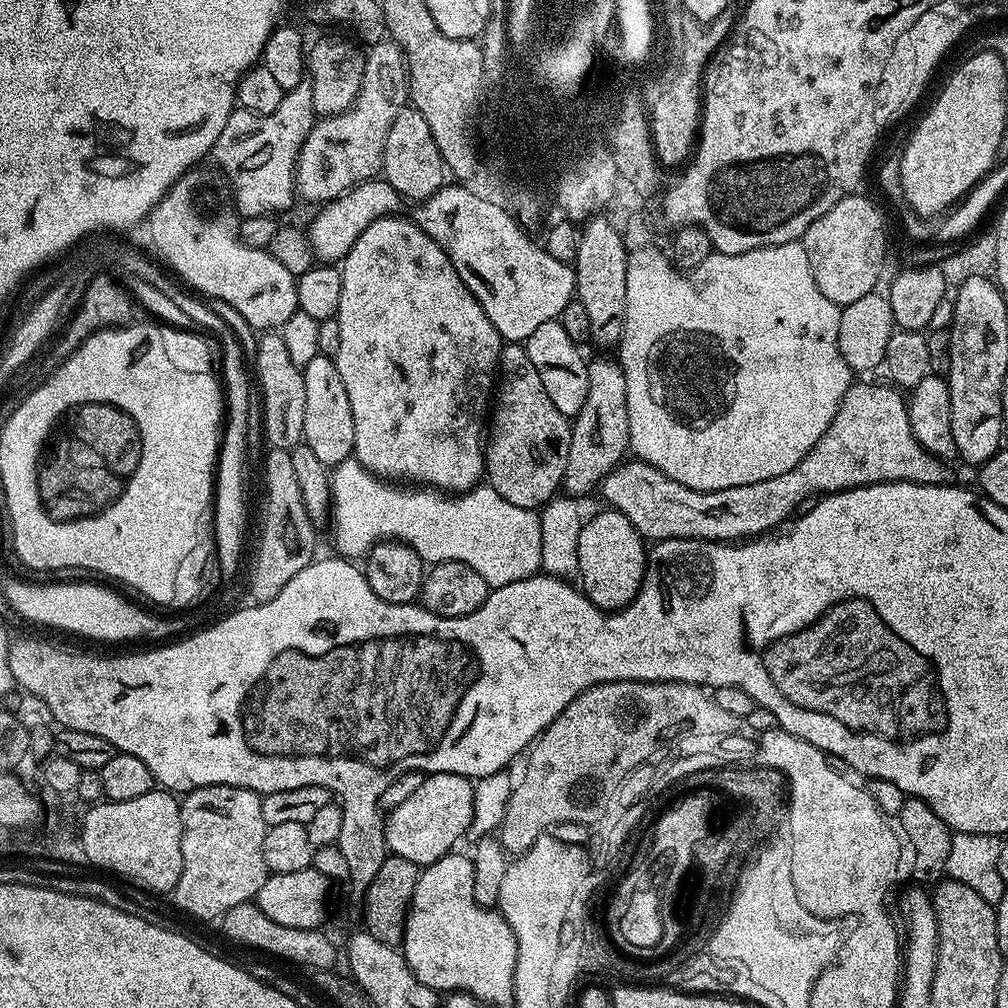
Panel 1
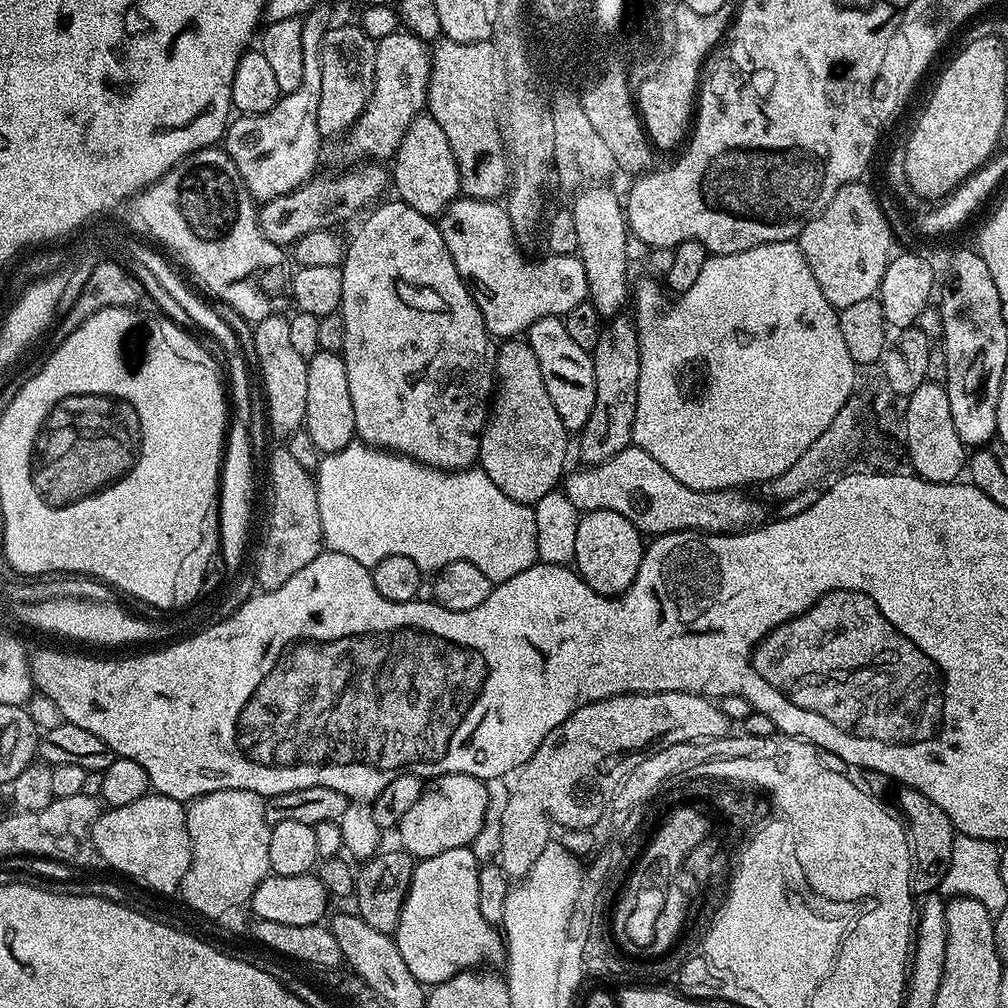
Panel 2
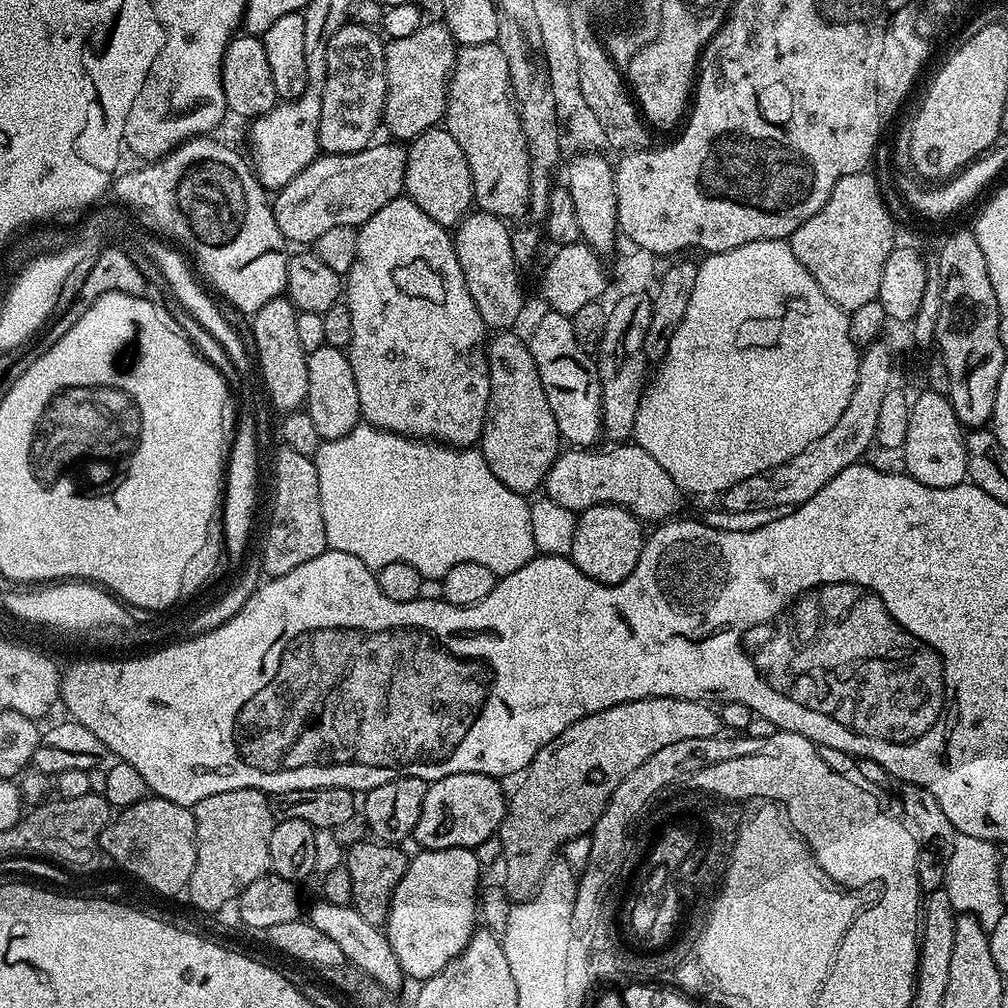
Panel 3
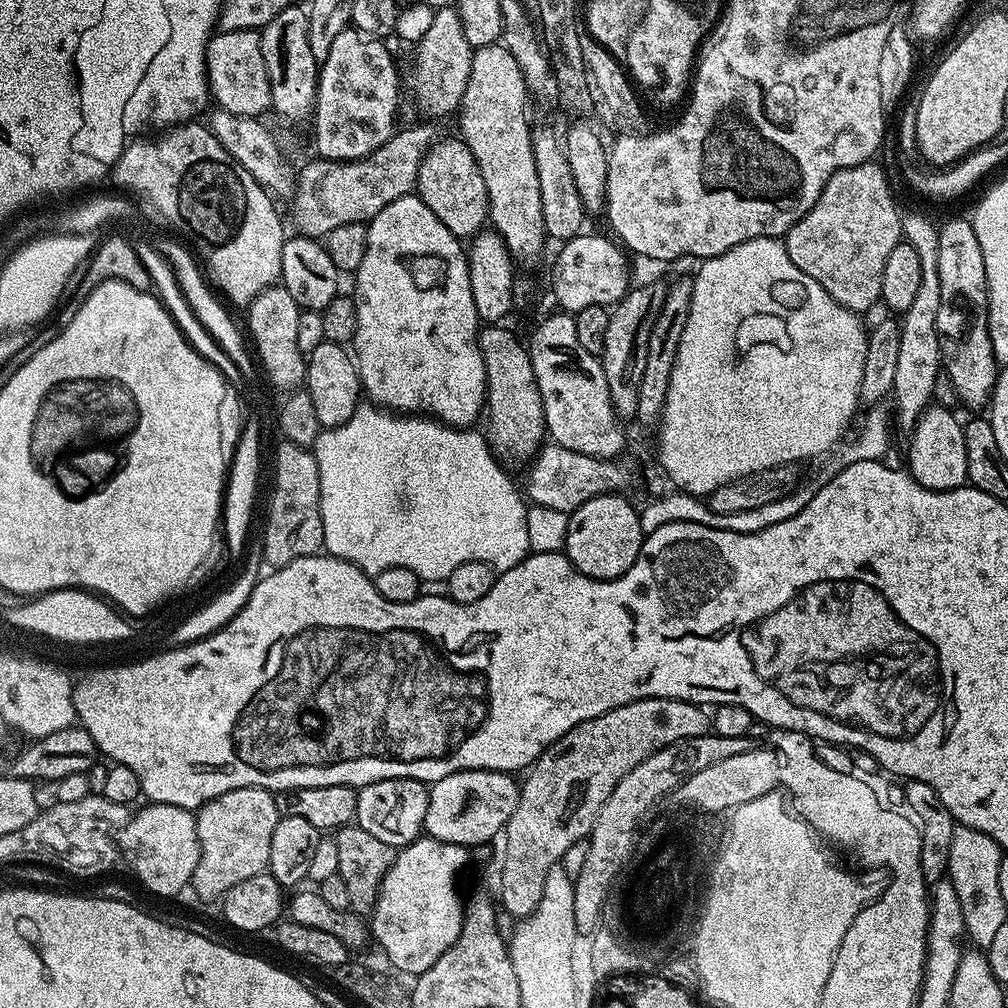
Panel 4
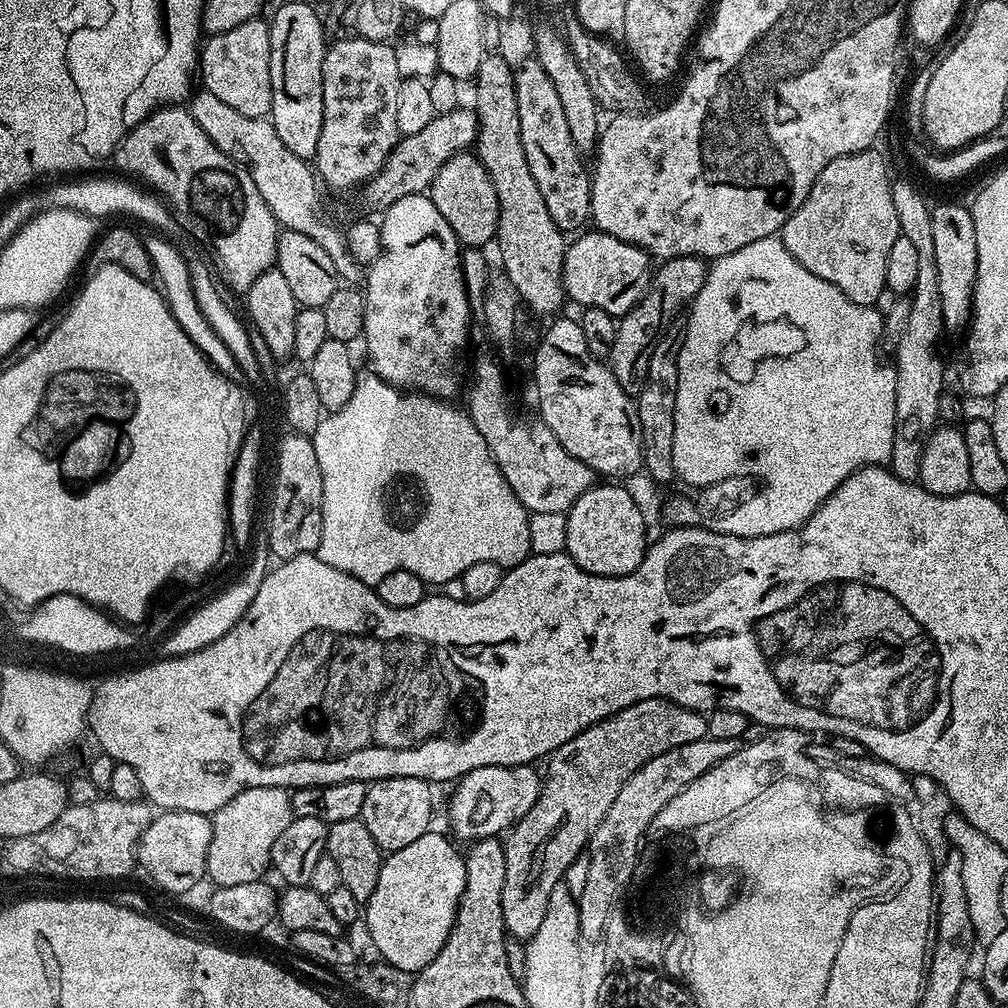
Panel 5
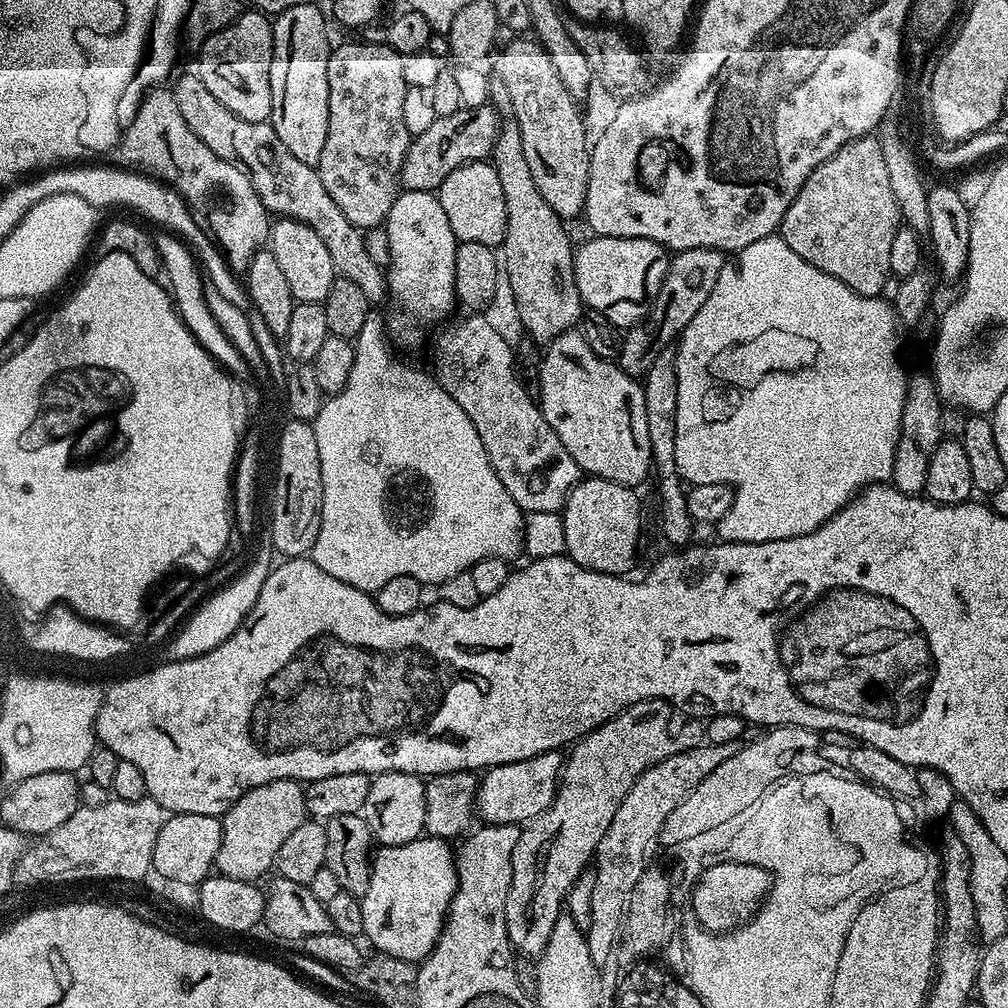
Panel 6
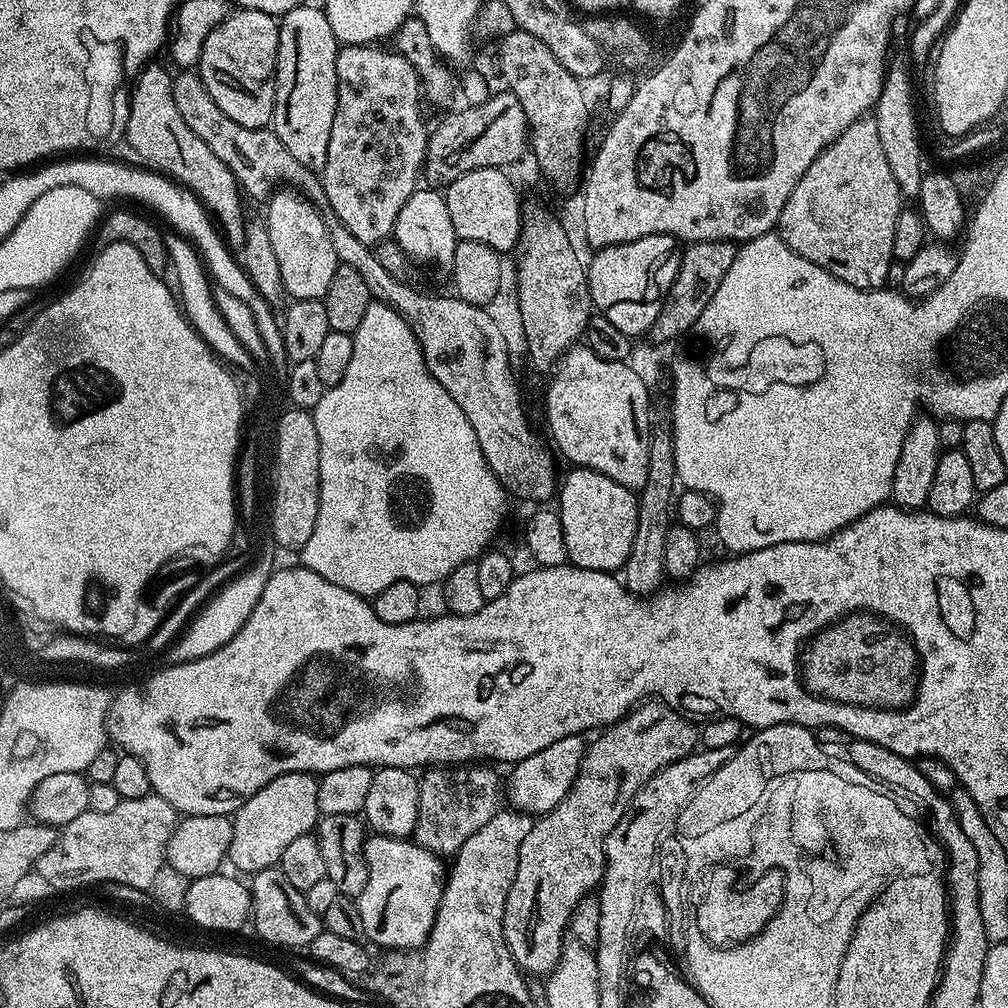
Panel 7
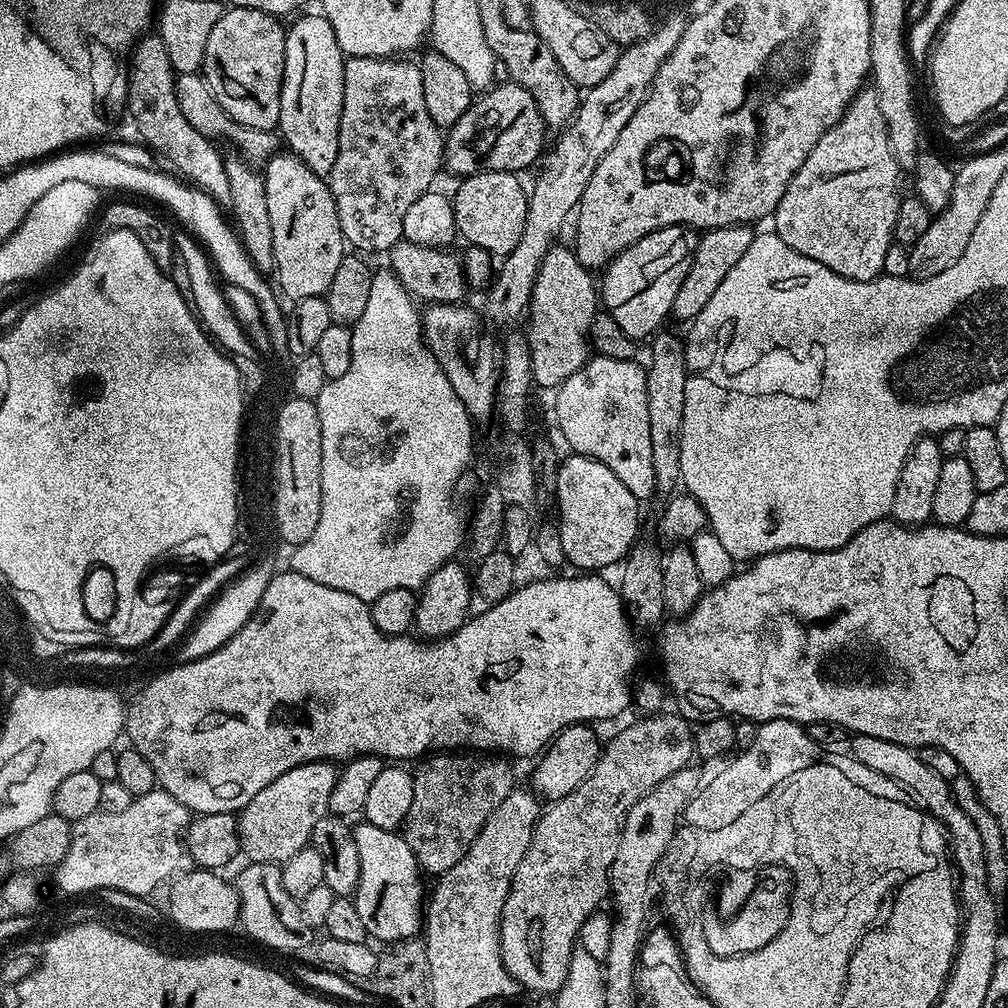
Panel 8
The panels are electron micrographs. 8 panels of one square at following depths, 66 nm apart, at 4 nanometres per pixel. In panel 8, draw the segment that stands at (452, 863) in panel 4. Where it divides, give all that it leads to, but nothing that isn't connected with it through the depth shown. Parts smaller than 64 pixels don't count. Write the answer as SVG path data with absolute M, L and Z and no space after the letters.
M367 822L357 823L352 833L358 846L360 867L354 899L362 926L366 926L373 941L409 940L421 931L422 905L426 900L426 888L424 892L420 885L422 869L416 863L410 846L399 831L382 830Z

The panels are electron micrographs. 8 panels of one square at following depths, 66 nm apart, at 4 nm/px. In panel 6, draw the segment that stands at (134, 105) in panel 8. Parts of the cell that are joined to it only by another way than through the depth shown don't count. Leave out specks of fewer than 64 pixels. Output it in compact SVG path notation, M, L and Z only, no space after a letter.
M167 87L152 88L140 99L130 126L120 138L119 152L125 165L163 182L183 198L194 222L216 241L229 268L247 269L254 254L265 247L270 236L270 213L258 198L247 171L218 158L186 126L186 118L182 118L178 102L174 102L174 94Z

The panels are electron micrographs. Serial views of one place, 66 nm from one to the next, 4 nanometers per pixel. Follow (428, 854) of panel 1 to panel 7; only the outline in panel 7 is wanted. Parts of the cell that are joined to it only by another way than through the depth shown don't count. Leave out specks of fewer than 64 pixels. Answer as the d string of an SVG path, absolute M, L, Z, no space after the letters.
M583 735L567 736L554 742L554 746L546 746L546 750L538 750L538 754L530 754L530 758L511 765L509 772L512 773L506 776L506 796L512 799L511 807L517 812L527 812L533 818L554 810L554 806L566 798L578 778L585 747Z

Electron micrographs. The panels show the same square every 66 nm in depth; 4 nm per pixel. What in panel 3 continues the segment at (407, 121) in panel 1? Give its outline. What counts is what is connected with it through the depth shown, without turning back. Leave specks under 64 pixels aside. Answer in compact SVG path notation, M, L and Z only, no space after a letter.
M437 126L427 128L422 134L415 136L407 145L408 161L404 175L404 192L434 222L444 228L455 229L456 225L468 215L473 207L472 179L470 166L466 166L466 154L462 154L462 146L450 134L447 128Z

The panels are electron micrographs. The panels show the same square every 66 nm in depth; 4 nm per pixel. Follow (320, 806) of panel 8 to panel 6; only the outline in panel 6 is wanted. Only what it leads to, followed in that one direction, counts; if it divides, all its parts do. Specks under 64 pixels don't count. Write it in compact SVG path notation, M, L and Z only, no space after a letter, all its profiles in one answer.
M275 780L249 788L235 800L222 817L224 833L215 862L219 875L256 882L259 876L273 871L282 842L306 823L304 790L305 785L299 780Z

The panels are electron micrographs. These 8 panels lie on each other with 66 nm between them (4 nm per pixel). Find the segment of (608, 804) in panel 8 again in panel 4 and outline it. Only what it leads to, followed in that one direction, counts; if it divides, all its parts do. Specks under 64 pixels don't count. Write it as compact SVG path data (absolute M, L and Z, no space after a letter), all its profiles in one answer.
M635 700L598 718L590 718L562 734L527 769L520 801L504 826L504 869L500 872L499 903L511 916L529 916L542 902L546 874L559 865L574 842L592 835L598 810L614 786L650 754L679 740L709 735L710 716L701 705L681 700Z

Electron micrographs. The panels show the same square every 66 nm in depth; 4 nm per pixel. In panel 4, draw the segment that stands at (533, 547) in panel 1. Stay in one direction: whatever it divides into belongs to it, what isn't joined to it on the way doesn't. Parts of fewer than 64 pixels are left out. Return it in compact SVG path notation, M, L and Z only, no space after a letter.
M371 402L361 403L356 412L337 428L325 428L314 445L314 455L318 462L318 478L320 479L320 513L322 514L322 530L324 531L323 551L330 556L337 556L354 566L361 568L367 576L375 577L382 570L402 566L406 570L414 570L421 581L447 581L448 576L462 562L486 562L495 568L497 573L518 566L532 552L530 537L526 535L526 514L529 505L525 497L516 493L516 484L508 477L508 472L497 455L489 447L483 431L476 432L472 428L452 428L441 420L429 418L423 414L397 414L385 410Z

